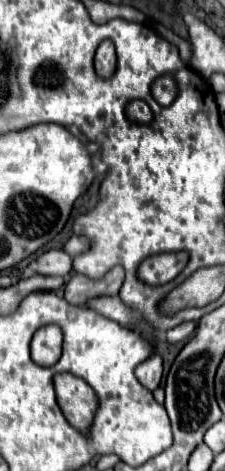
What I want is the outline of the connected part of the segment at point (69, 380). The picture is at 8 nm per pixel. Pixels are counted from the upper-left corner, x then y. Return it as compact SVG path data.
M71 374L55 376L55 392L67 422L79 432L87 434L91 430L95 412L99 408L97 394L81 378Z

